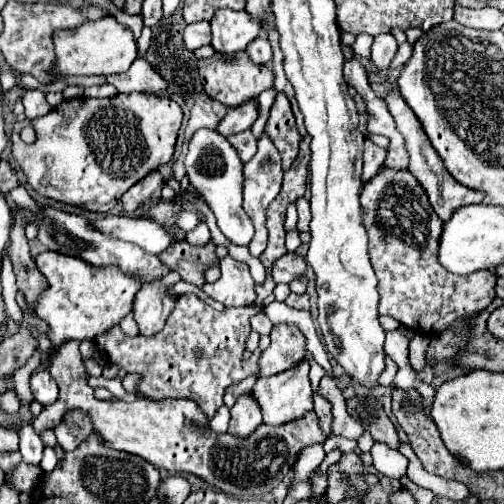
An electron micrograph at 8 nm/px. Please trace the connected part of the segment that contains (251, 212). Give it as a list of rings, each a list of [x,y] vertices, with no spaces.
[[[263,131],[263,135],[259,137],[259,151],[255,153],[255,157],[249,161],[249,165],[245,165],[245,181],[243,181],[243,209],[245,213],[251,217],[253,225],[255,225],[255,237],[249,245],[251,255],[259,257],[263,253],[263,249],[267,247],[267,227],[265,227],[265,211],[269,207],[269,203],[277,197],[279,189],[281,189],[281,181],[283,181],[283,169],[281,169],[281,155],[277,151],[277,147],[273,145],[273,141],[269,139],[269,135]]]

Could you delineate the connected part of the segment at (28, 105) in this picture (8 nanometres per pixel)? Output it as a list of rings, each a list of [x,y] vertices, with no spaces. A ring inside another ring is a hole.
[[[39,89],[25,91],[23,93],[23,105],[25,105],[27,119],[35,119],[35,117],[41,117],[41,115],[45,115],[45,113],[51,111],[51,105],[47,103],[45,93],[39,91]]]

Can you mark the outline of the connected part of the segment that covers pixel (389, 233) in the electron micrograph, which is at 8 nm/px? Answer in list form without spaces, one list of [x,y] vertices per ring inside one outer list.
[[[381,169],[369,183],[365,183],[361,193],[361,217],[369,235],[369,257],[373,269],[379,277],[379,313],[397,319],[401,325],[415,333],[441,333],[449,329],[457,319],[469,319],[483,311],[495,299],[497,277],[491,271],[477,271],[471,275],[455,275],[441,267],[437,261],[437,241],[443,229],[443,221],[433,213],[423,187],[411,175],[411,171]]]

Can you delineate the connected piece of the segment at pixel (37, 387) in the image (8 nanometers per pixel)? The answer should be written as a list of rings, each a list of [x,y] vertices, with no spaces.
[[[47,369],[31,375],[31,391],[41,405],[51,405],[53,401],[57,401],[57,383]]]

